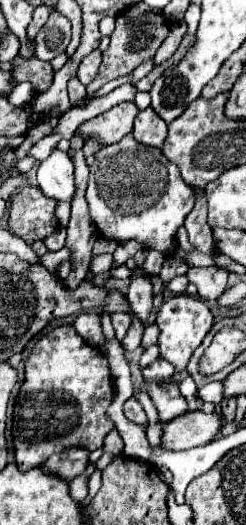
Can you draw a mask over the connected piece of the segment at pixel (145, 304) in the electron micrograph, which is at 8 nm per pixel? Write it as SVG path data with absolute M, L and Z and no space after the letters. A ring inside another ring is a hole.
M136 268L132 272L132 284L128 290L128 304L134 316L138 316L138 320L142 324L148 322L148 316L152 312L152 284L150 278L144 276L144 272L140 268Z

